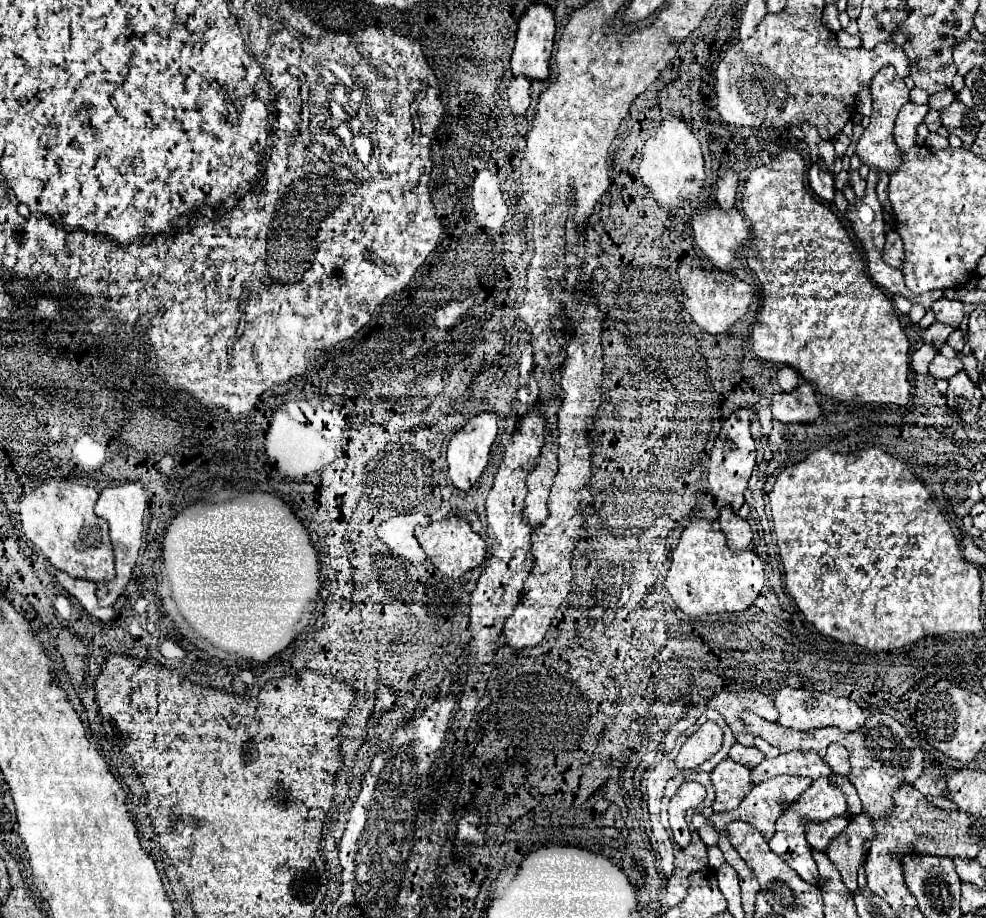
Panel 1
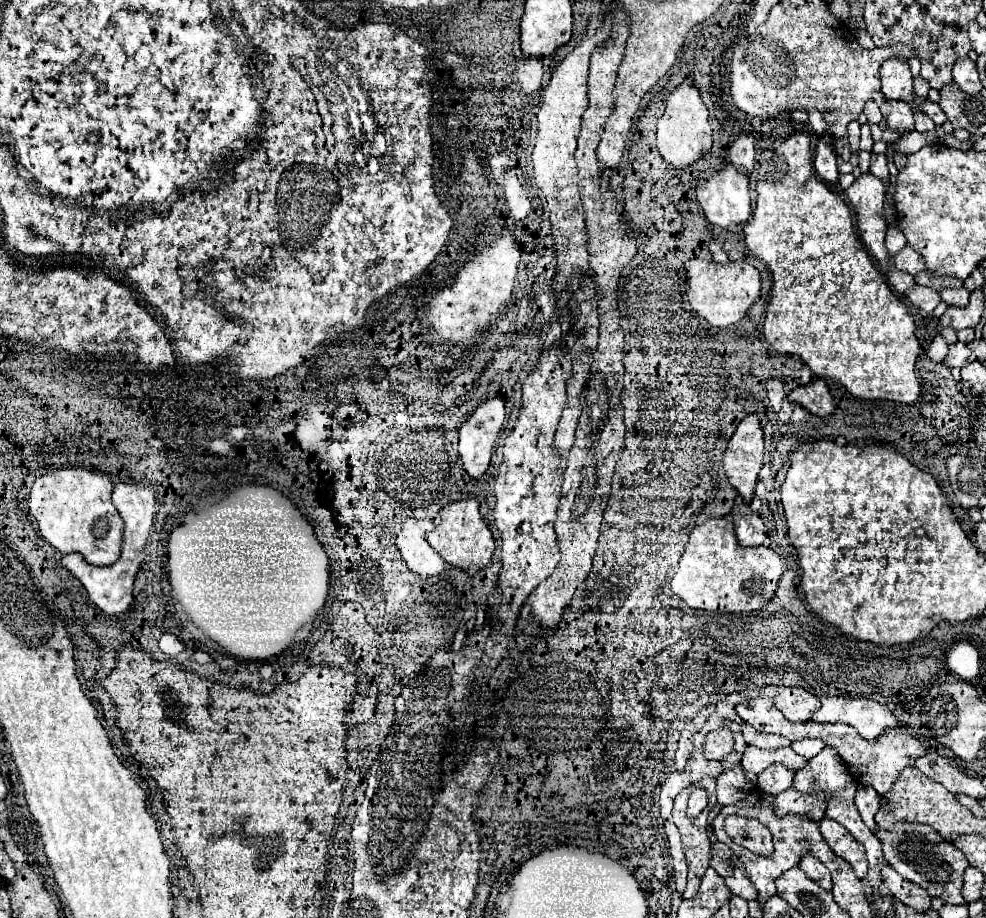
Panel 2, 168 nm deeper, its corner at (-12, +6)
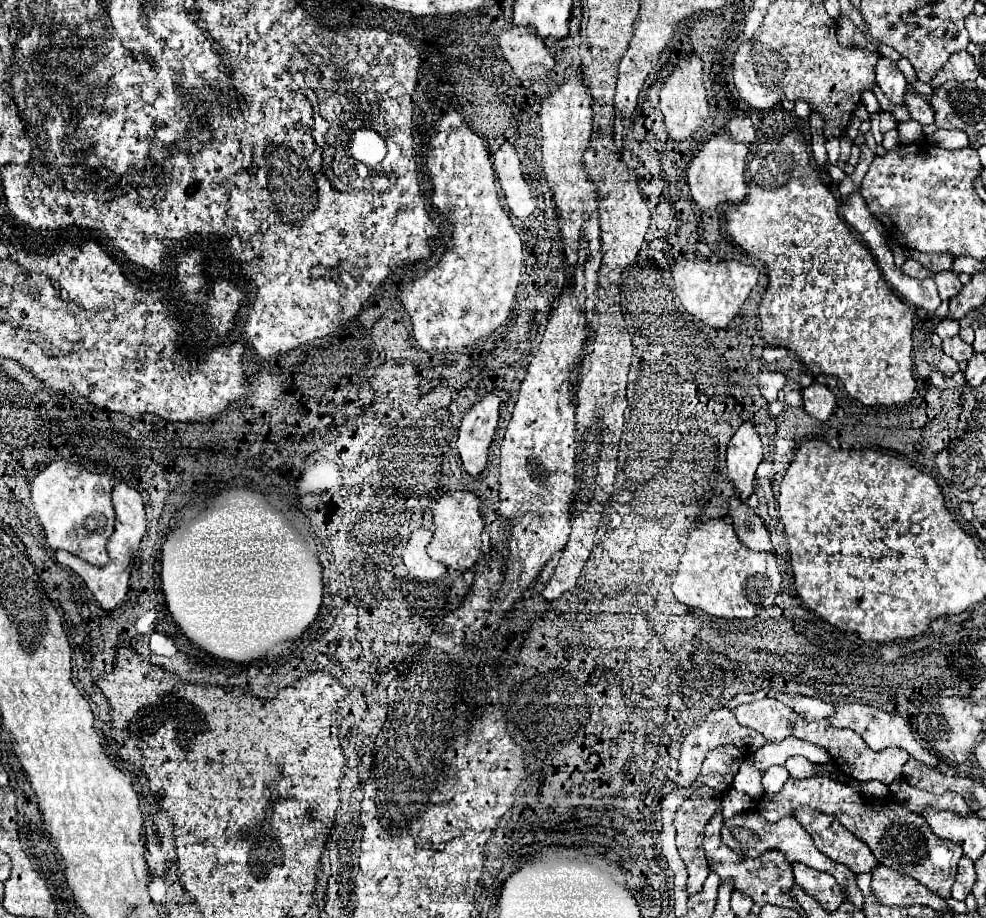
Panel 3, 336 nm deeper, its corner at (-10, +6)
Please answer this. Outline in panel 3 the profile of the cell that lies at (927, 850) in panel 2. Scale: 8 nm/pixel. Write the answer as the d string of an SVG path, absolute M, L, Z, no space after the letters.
M810 776L804 780L790 778L780 792L764 794L758 800L758 812L762 812L770 822L778 822L790 812L804 806L822 814L836 816L856 838L868 844L880 864L918 880L942 898L950 898L952 884L956 880L956 866L962 858L962 848L950 840L938 838L922 816L906 812L886 798L872 800L870 796L856 794L848 784L840 784L826 776Z

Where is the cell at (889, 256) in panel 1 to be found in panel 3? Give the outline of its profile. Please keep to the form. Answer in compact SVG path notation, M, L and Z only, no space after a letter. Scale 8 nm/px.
M908 258L908 260L904 262L904 266L902 266L902 272L904 272L904 274L908 274L908 276L912 276L912 278L918 278L918 280L922 280L922 278L930 276L930 274L926 272L926 268L924 268L920 262L912 260L912 258Z

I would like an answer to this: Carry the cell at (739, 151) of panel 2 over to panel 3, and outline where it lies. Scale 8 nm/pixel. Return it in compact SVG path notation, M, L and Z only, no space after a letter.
M738 116L734 120L730 120L728 124L728 132L732 136L732 140L742 142L742 144L752 144L756 138L756 132L752 128L752 122L748 116Z

